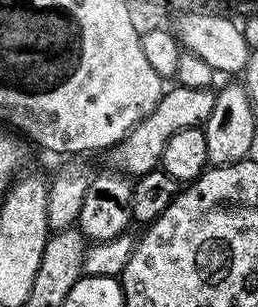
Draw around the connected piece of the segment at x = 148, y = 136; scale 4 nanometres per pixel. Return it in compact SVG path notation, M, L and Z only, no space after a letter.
M177 85L171 86L161 97L150 113L138 122L132 130L112 148L113 166L130 177L137 177L155 170L162 162L164 145L172 133L180 133L180 129L202 127L212 112L215 92L201 87L188 89Z

